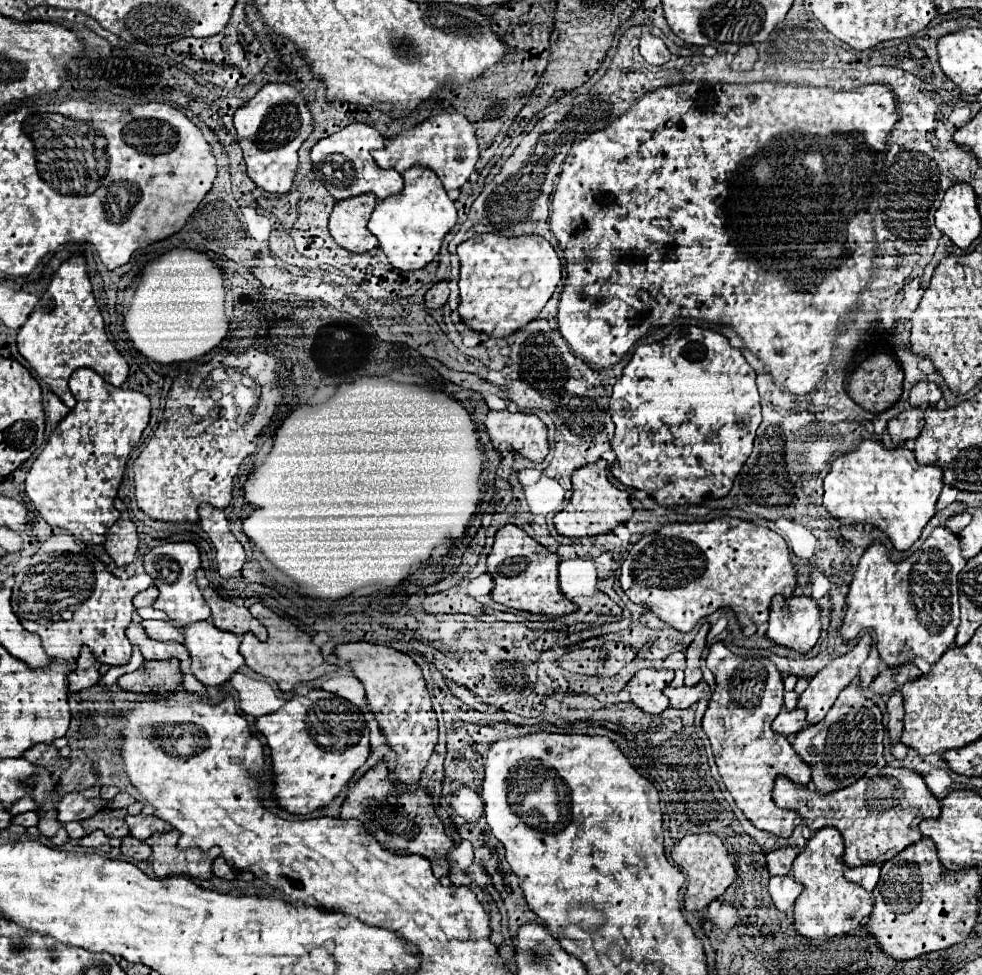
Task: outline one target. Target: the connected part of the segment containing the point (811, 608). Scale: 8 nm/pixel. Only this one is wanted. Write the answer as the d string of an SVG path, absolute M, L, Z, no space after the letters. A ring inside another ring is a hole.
M775 597L769 607L767 637L775 645L809 653L821 633L821 611L811 597Z

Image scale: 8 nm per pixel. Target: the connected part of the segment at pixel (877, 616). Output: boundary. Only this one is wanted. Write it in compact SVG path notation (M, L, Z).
M947 527L933 529L925 541L925 551L915 551L903 563L891 563L883 545L871 545L863 553L849 585L847 613L841 625L843 641L849 643L861 631L873 629L879 657L887 667L911 663L915 657L923 657L929 665L937 663L955 645L959 627L957 575L963 567L965 559L959 551L959 537Z

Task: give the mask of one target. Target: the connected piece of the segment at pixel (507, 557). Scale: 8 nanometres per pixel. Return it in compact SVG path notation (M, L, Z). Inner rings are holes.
M505 525L497 531L493 549L487 557L487 573L493 577L495 587L491 599L511 609L543 613L543 615L569 615L577 611L577 605L563 597L559 591L559 557L531 539L523 529L515 525Z

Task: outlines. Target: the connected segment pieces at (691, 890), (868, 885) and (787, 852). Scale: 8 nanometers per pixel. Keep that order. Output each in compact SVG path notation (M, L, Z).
M699 833L683 837L671 851L671 859L677 867L681 867L689 879L687 893L685 893L685 909L699 911L707 907L711 901L719 899L727 887L735 881L735 867L731 863L729 851L723 841L713 833Z
M865 865L865 867L853 867L845 869L843 877L851 883L861 885L865 891L873 891L879 881L879 867L877 865Z
M783 847L783 849L769 853L767 855L767 871L771 875L789 875L791 865L797 855L799 855L799 849L795 849L795 847Z

